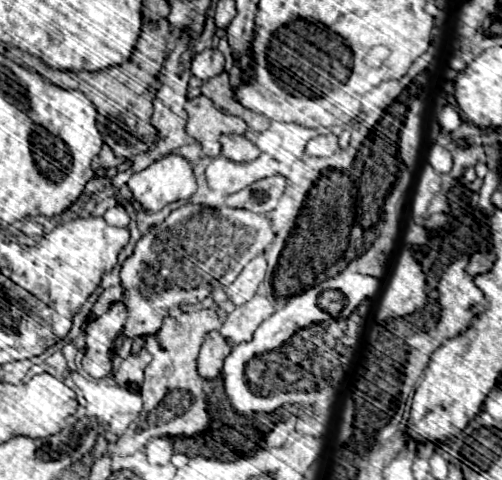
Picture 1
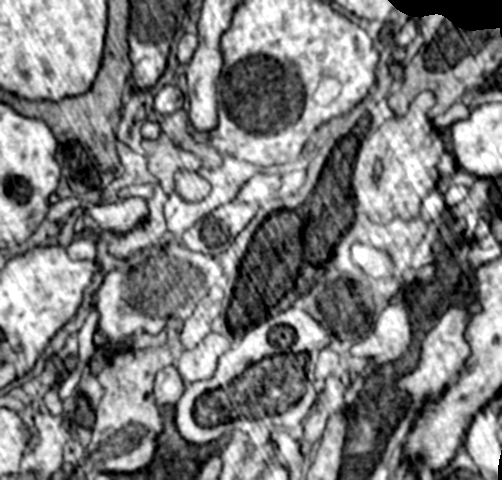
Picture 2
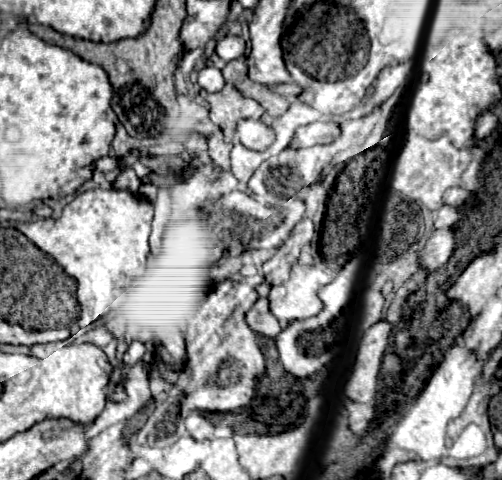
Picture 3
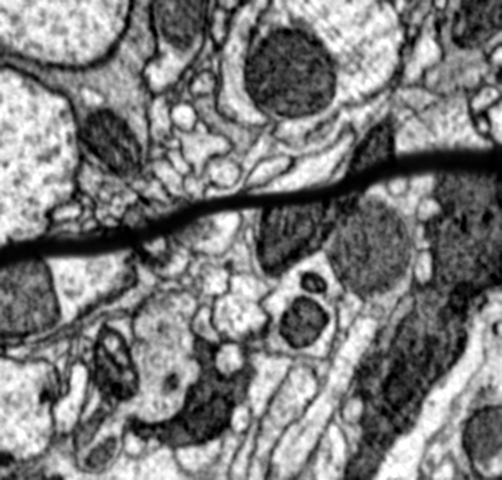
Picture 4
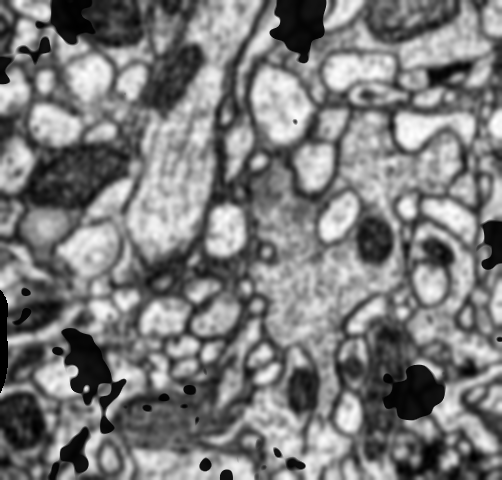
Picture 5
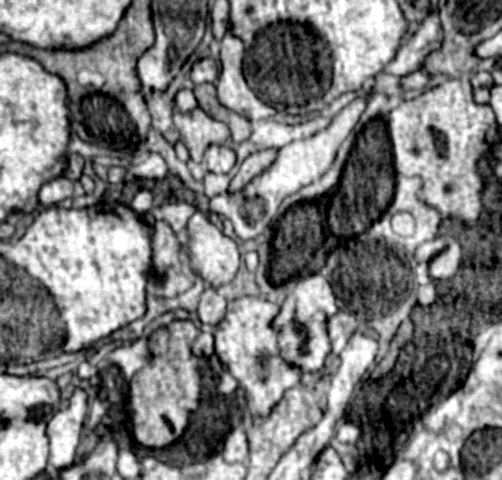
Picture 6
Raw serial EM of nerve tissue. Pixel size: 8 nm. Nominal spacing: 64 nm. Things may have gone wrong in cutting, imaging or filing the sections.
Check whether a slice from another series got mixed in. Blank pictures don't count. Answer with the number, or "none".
5

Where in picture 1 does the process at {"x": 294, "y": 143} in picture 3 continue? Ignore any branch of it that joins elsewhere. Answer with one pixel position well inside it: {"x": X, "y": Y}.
{"x": 322, "y": 146}

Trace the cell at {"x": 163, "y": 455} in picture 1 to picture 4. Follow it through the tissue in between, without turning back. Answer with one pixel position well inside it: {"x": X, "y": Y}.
{"x": 132, "y": 443}

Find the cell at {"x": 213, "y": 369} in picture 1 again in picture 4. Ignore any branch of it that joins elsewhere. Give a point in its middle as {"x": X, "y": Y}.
{"x": 203, "y": 327}

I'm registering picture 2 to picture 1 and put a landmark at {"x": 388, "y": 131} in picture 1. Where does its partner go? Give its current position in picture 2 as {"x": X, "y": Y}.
{"x": 337, "y": 169}

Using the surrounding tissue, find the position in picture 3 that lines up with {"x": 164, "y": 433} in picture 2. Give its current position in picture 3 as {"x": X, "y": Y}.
{"x": 262, "y": 369}

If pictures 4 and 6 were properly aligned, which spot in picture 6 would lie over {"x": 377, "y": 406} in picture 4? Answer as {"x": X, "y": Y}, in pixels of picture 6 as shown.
{"x": 375, "y": 429}

